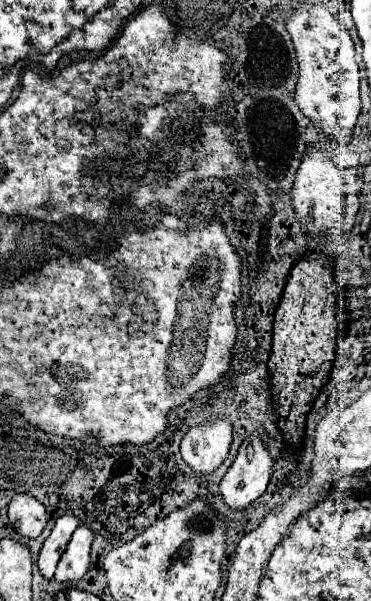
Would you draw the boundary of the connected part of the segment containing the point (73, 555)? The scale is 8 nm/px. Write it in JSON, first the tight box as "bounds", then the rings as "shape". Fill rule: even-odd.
{"bounds":[55,523,93,581],"shape":[[[81,523],[75,529],[65,553],[61,555],[61,561],[55,571],[57,581],[77,581],[87,573],[91,543],[93,543],[93,533],[89,525]]]}

